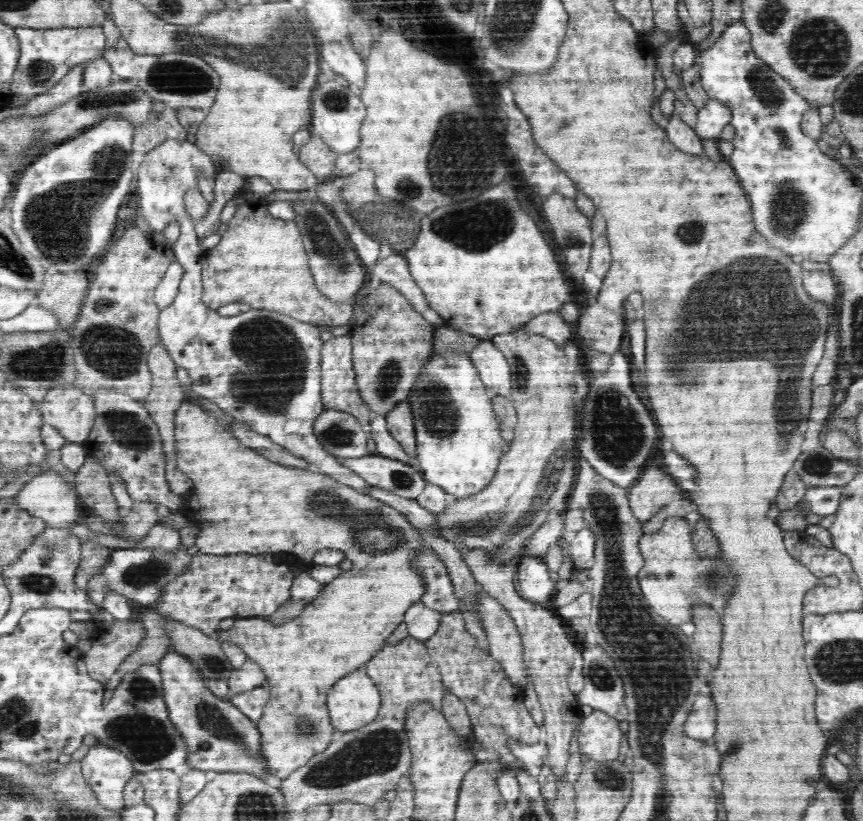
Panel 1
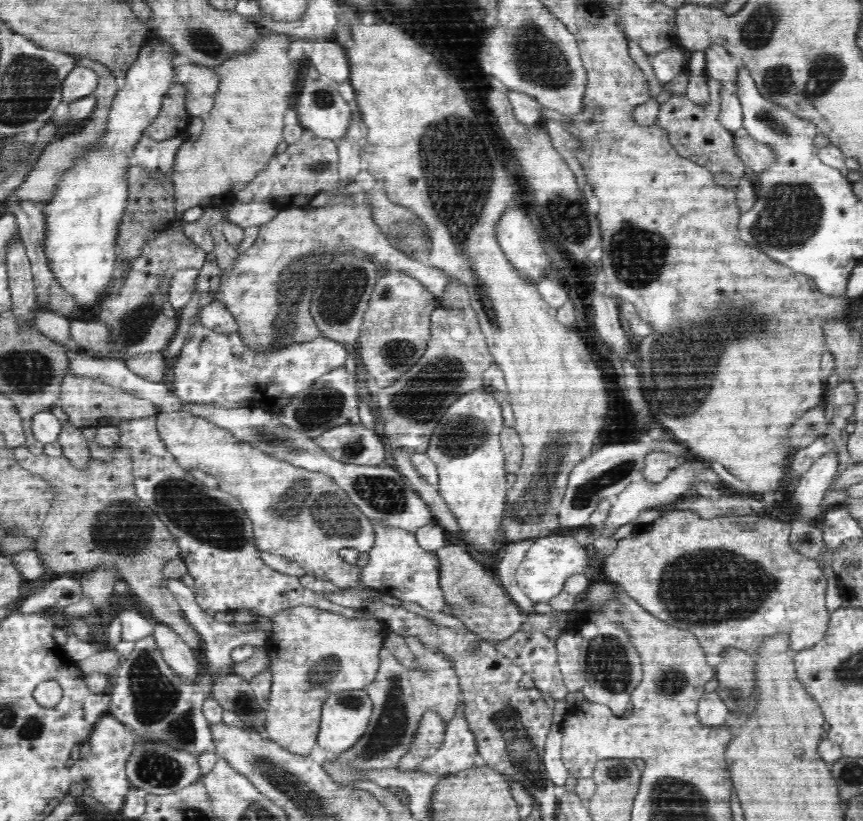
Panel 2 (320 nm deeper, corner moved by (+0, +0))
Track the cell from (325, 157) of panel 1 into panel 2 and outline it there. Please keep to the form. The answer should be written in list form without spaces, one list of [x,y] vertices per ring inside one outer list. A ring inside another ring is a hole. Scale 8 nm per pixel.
[[[305,129],[294,144],[288,145],[284,152],[274,154],[268,166],[239,190],[236,200],[246,203],[265,202],[275,206],[279,211],[292,207],[304,209],[319,192],[336,188],[338,180],[340,174],[337,143],[320,138],[314,131]]]

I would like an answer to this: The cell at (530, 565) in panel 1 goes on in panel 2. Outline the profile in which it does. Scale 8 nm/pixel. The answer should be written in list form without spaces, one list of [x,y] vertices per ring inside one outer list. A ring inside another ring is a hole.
[[[573,536],[535,538],[518,567],[515,576],[518,586],[534,603],[552,600],[562,592],[566,578],[588,572],[588,561],[592,560],[589,553],[589,547],[580,545]]]

